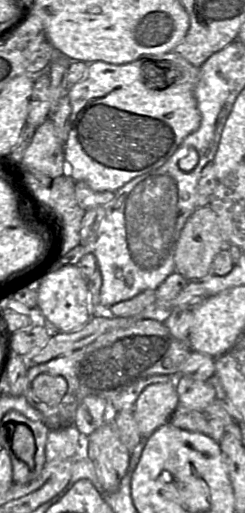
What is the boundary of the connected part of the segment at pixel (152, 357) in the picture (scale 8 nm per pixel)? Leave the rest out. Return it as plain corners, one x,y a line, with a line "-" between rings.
162,314
147,316
127,328
110,330
88,346
49,360
30,364
26,400
45,417
52,429
74,425
81,401
90,395
111,400
138,381
154,375
179,375
192,349
188,340
174,338
162,322

